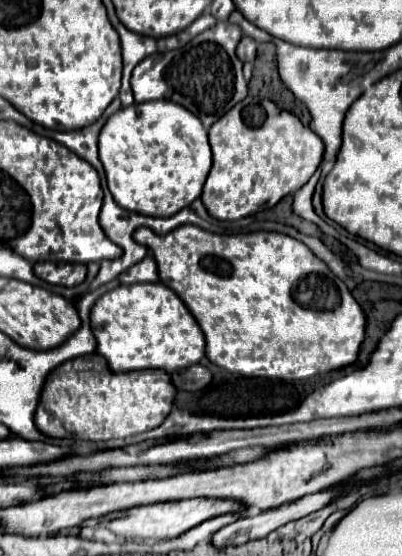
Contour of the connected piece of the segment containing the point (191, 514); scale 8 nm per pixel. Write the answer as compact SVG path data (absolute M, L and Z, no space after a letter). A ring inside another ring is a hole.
M191 498L191 500L173 500L173 502L157 502L157 504L147 504L147 506L135 506L119 512L109 512L101 518L87 520L83 526L93 526L93 528L109 528L115 534L127 536L127 538L153 538L153 540L163 540L163 538L175 538L181 536L185 530L191 530L193 526L199 526L207 518L215 518L221 514L233 514L237 510L245 510L247 506L243 502L235 500L221 500L221 498Z

